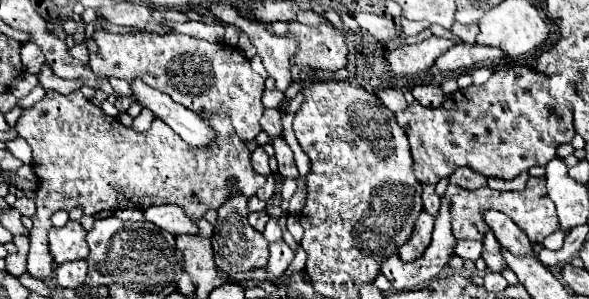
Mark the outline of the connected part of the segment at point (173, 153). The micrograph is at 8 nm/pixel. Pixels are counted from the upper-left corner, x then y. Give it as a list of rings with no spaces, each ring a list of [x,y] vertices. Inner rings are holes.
[[[46,90],[46,96],[24,110],[16,122],[16,132],[32,146],[34,162],[32,168],[38,176],[36,190],[36,216],[32,218],[34,228],[30,232],[30,252],[28,252],[28,272],[38,280],[54,278],[54,260],[48,252],[48,232],[52,228],[52,214],[58,210],[80,208],[84,214],[98,214],[102,210],[122,210],[122,208],[148,208],[150,204],[178,204],[192,220],[202,218],[206,210],[220,208],[230,196],[228,178],[238,178],[238,188],[244,196],[254,196],[256,190],[266,182],[266,176],[258,174],[250,164],[250,150],[246,142],[234,132],[228,116],[214,116],[202,112],[210,128],[214,128],[214,140],[208,146],[190,146],[186,144],[172,128],[166,128],[162,120],[154,120],[148,132],[136,132],[126,128],[118,118],[104,114],[98,106],[84,98],[82,92],[72,92],[68,96]]]

